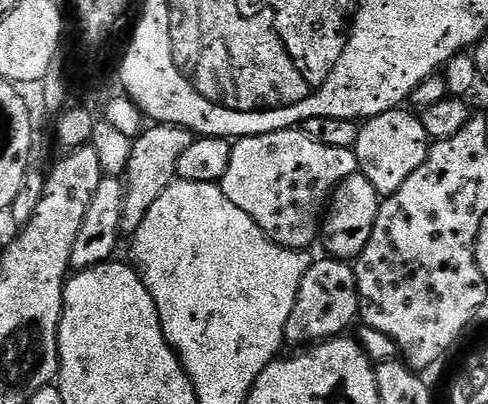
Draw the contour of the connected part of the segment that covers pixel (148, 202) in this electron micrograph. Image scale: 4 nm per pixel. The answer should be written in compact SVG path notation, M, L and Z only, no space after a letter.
M154 123L147 131L142 131L131 142L130 160L124 172L124 186L126 196L122 206L122 229L121 234L133 237L138 232L148 209L156 205L156 197L168 189L178 179L178 166L180 165L180 153L192 145L196 138L193 131L186 127L177 127L167 123Z

